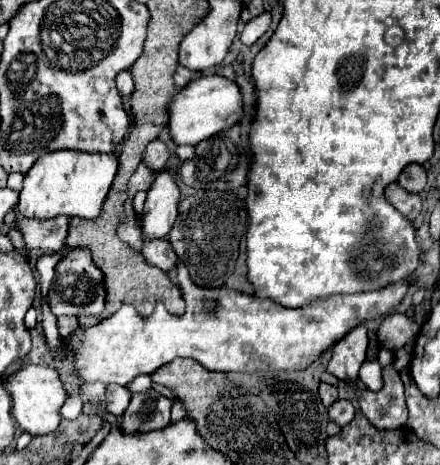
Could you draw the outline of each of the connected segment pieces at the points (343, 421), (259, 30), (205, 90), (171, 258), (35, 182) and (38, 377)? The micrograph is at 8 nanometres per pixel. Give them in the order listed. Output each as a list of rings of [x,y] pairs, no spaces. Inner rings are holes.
[[[335,401],[331,407],[329,407],[329,419],[333,423],[337,423],[339,427],[345,427],[355,415],[355,409],[349,401]]]
[[[261,13],[259,17],[255,17],[255,19],[251,19],[249,23],[245,23],[245,27],[243,27],[243,33],[241,33],[241,43],[243,45],[253,45],[265,31],[267,31],[267,27],[271,25],[271,15],[269,13]]]
[[[201,75],[189,81],[169,103],[169,135],[175,145],[195,145],[231,125],[235,125],[243,113],[241,107],[241,91],[239,87],[219,75]]]
[[[165,239],[145,241],[141,253],[143,253],[143,257],[147,259],[149,265],[159,267],[165,273],[173,271],[177,267],[177,261],[179,261],[177,255],[175,255],[175,251],[173,251],[173,247],[171,247],[171,243],[165,241]]]
[[[55,151],[43,155],[27,171],[23,189],[19,193],[17,209],[25,217],[53,219],[57,215],[95,219],[109,193],[109,187],[117,173],[117,157],[111,155],[87,155],[79,151]]]
[[[23,365],[11,377],[7,377],[5,387],[11,395],[11,415],[19,423],[19,427],[31,435],[45,435],[55,431],[59,425],[59,409],[67,399],[67,391],[55,369],[47,365]]]

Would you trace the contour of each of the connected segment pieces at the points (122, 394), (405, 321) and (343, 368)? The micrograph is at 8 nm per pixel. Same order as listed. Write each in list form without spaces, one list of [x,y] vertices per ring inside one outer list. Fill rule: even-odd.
[[[109,385],[107,393],[105,393],[105,401],[107,401],[107,411],[115,417],[121,417],[125,413],[125,409],[129,407],[131,393],[127,391],[127,387]]]
[[[391,313],[385,317],[385,321],[381,323],[381,329],[379,329],[379,341],[391,349],[391,351],[397,351],[409,343],[415,341],[419,333],[419,325],[409,319],[407,315],[403,313]]]
[[[365,325],[355,327],[333,347],[333,357],[327,365],[327,371],[337,379],[355,385],[359,381],[359,369],[367,355],[367,345],[369,337]]]

